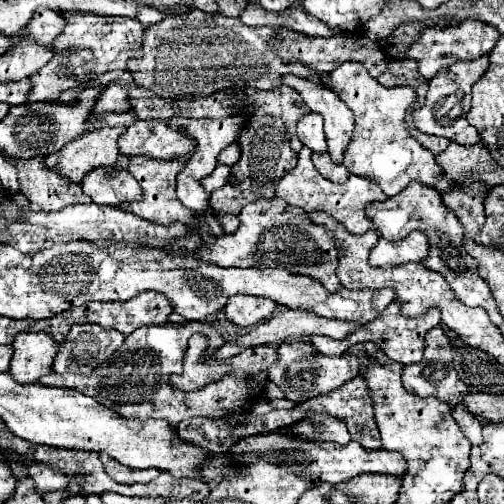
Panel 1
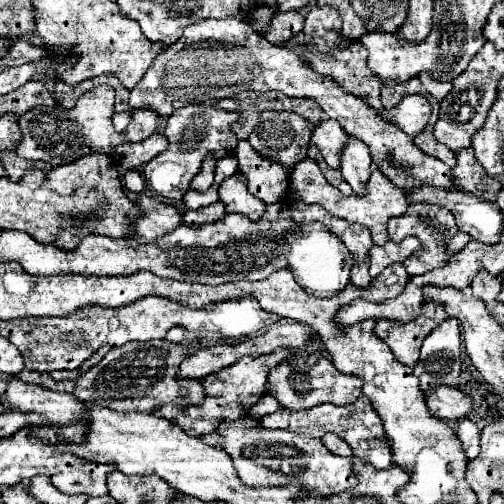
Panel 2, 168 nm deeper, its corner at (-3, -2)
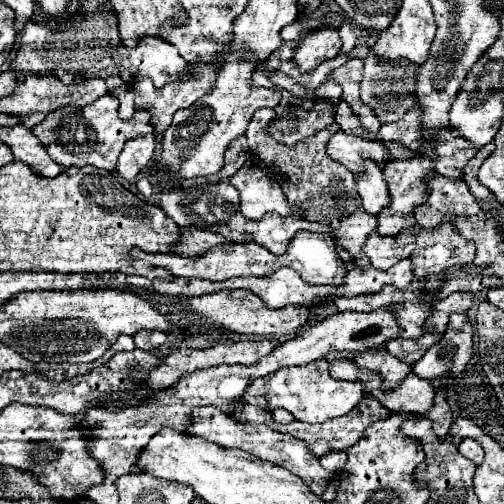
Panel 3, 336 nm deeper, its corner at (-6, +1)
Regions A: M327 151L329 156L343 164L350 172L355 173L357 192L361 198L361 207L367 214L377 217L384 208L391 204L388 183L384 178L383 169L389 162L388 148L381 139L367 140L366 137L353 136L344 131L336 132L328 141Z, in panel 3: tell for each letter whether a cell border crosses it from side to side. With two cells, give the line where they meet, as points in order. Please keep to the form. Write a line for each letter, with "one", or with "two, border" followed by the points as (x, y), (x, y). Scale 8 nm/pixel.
A: two, border (382, 169), (376, 164), (366, 161), (363, 164), (365, 170), (355, 175)

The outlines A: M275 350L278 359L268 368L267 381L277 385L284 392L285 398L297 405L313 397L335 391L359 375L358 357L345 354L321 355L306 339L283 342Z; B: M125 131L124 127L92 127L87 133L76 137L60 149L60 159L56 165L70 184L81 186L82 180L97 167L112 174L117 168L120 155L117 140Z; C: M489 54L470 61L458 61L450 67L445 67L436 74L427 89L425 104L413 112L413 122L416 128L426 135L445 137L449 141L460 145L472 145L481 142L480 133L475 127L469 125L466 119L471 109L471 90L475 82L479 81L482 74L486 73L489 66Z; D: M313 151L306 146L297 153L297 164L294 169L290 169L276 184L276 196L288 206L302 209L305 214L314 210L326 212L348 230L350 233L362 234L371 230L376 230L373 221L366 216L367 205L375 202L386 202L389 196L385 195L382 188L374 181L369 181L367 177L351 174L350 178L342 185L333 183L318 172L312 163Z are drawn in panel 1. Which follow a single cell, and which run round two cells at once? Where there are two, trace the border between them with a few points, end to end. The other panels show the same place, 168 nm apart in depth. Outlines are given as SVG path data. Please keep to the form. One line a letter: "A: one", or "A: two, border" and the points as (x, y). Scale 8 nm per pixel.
A: one
B: one
C: one
D: one

